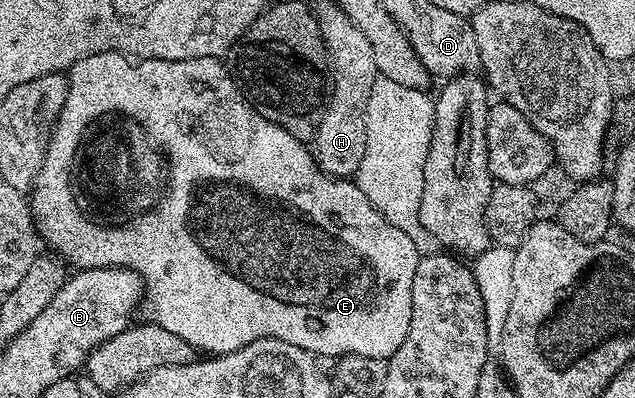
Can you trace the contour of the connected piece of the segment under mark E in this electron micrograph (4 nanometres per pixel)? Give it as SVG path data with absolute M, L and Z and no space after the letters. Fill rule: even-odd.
M98 53L89 55L72 65L67 78L67 113L61 114L59 129L54 131L51 153L45 153L41 163L41 171L37 175L37 192L35 193L35 214L38 225L43 225L45 240L51 241L54 249L61 250L61 258L68 266L81 269L128 269L143 281L144 298L141 302L141 313L148 322L165 327L172 335L177 335L189 343L192 348L203 355L232 353L262 337L281 339L285 343L293 343L293 347L301 347L309 354L320 358L338 359L346 353L357 355L373 355L374 357L392 357L405 340L409 332L409 319L413 315L413 274L417 272L417 263L421 254L413 247L413 239L405 235L405 231L393 227L369 199L365 199L365 191L355 184L354 180L331 177L316 163L312 150L302 141L298 141L285 127L277 127L265 115L261 115L247 101L247 97L233 83L226 64L213 57L197 59L138 59L125 53ZM106 109L124 109L126 113L135 113L167 149L171 149L171 193L165 195L163 205L151 213L151 217L143 217L143 221L135 221L131 229L95 229L95 225L87 225L79 213L74 213L71 193L67 193L67 165L71 165L71 153L75 149L75 137L81 136L83 125L95 117L95 113L104 113Z

